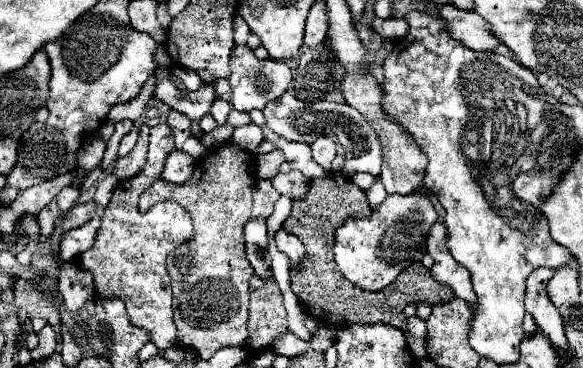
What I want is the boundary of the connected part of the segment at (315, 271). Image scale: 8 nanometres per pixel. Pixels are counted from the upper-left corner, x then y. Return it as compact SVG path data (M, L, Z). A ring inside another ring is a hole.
M331 172L329 176L321 180L311 180L309 192L303 200L293 202L293 210L289 218L283 222L283 228L291 234L295 234L305 244L305 262L301 268L291 270L291 288L297 294L299 302L303 302L305 310L315 316L321 324L337 326L357 322L357 324L393 324L395 328L405 332L405 320L403 320L403 308L411 302L419 302L419 296L425 294L449 294L449 298L455 298L451 286L443 286L435 282L429 274L429 270L415 262L407 266L385 290L379 292L365 292L347 282L333 260L333 244L335 244L335 230L347 220L347 218L367 218L371 216L371 206L363 190L353 186L349 178L343 174Z

